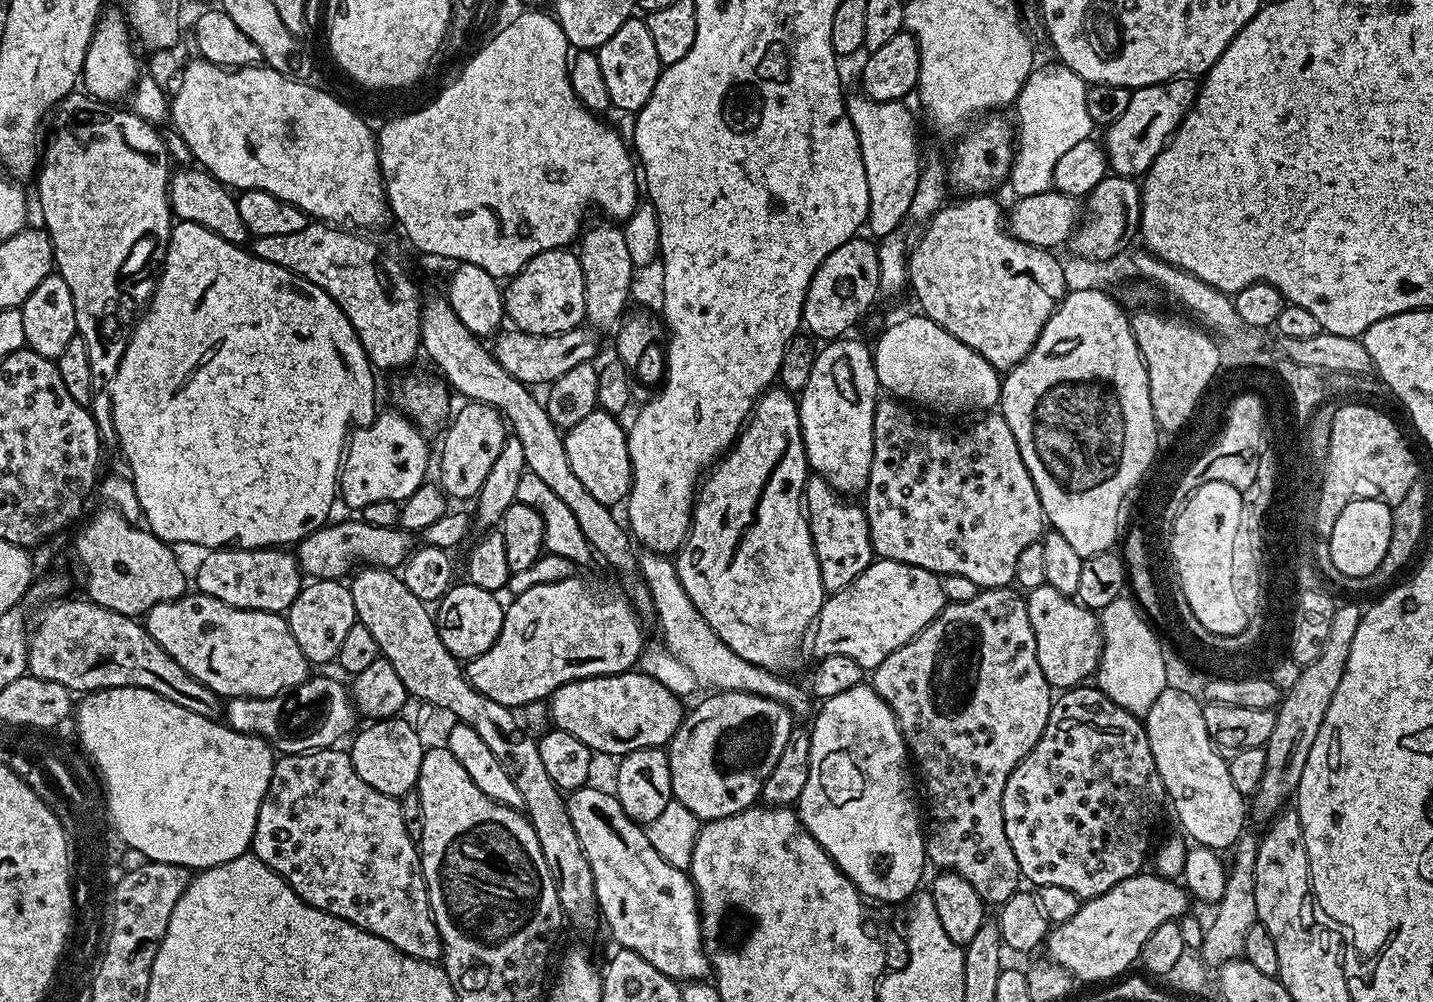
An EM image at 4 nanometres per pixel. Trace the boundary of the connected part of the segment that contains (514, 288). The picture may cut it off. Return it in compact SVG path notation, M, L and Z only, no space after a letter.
M568 248L546 250L507 281L503 289L504 310L509 321L521 332L532 335L558 335L585 323L586 286L582 286L579 255Z

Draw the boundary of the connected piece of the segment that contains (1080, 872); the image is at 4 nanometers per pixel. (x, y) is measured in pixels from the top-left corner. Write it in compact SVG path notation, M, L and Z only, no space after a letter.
M1077 686L1075 688L1070 688L1064 691L1061 691L1059 695L1055 697L1052 713L1048 719L1048 725L1046 730L1040 738L1038 738L1036 744L1034 745L1025 756L1018 761L1016 768L1010 774L1010 778L1006 782L1004 787L1004 793L1002 794L1002 818L1004 819L1004 833L1006 838L1010 842L1010 850L1014 850L1014 858L1018 858L1018 866L1020 867L1020 875L1025 881L1028 880L1032 883L1032 886L1062 886L1066 890L1070 890L1076 896L1081 898L1091 898L1094 896L1101 896L1106 890L1110 890L1114 885L1121 884L1126 878L1131 876L1141 875L1144 863L1149 863L1150 860L1150 849L1153 847L1152 844L1152 823L1156 820L1156 804L1160 804L1166 800L1166 793L1164 789L1164 784L1162 778L1159 776L1159 772L1155 766L1154 754L1151 753L1150 742L1147 740L1147 730L1145 728L1145 721L1141 719L1137 713L1127 712L1121 704L1116 703L1112 699L1111 695L1107 691L1101 690L1099 687L1093 686L1093 688L1084 688L1088 686Z

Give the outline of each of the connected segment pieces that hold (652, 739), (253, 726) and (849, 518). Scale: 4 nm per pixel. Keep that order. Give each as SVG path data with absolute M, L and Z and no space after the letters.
M640 671L591 676L563 684L550 697L550 720L552 716L559 731L574 734L596 754L605 752L623 758L634 750L664 748L680 729L686 708L662 681Z
M309 675L298 687L279 696L233 696L226 704L226 723L236 732L259 736L280 754L299 754L333 747L339 736L353 731L350 692L328 676Z
M809 475L808 483L804 485L802 504L806 509L808 529L812 532L822 586L828 594L842 590L850 582L854 582L854 578L865 572L874 559L868 516L859 503L851 504L848 500L851 499L833 490L821 476Z

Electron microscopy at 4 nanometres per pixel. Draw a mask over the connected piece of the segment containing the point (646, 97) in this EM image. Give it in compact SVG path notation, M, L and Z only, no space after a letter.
M643 19L627 20L605 44L598 49L602 78L606 78L606 90L610 90L612 108L621 108L624 112L635 114L650 102L650 94L654 94L654 86L658 82L662 65L658 58L658 50L654 46L654 38L650 38L650 30Z

